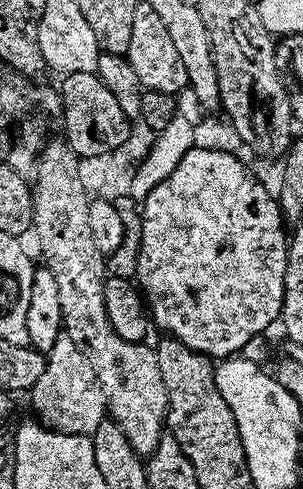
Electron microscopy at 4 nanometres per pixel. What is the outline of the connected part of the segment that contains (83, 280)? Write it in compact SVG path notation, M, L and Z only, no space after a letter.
M58 139L58 141L50 140L48 144L41 150L40 156L36 160L35 174L37 178L32 178L31 181L31 192L33 195L33 228L32 233L39 237L39 243L41 244L41 258L44 268L51 271L51 275L55 275L55 284L59 286L59 307L61 308L61 323L63 326L64 336L70 337L76 345L79 346L81 352L88 357L91 367L95 371L95 379L99 379L99 387L103 391L105 396L105 408L108 416L113 420L116 425L123 431L123 435L127 435L127 443L131 443L131 447L142 455L148 455L155 451L156 445L160 441L162 434L166 432L167 426L165 423L165 413L169 410L169 392L167 387L163 383L163 375L159 373L159 363L157 362L156 352L152 348L148 349L148 344L135 342L128 342L121 338L119 334L113 330L111 323L109 322L107 315L107 307L105 306L105 283L107 280L107 261L106 258L99 251L99 247L95 247L95 238L91 236L91 226L87 211L89 210L89 202L91 195L87 190L84 189L83 184L79 179L79 158L74 153L73 148L69 146L64 140Z

